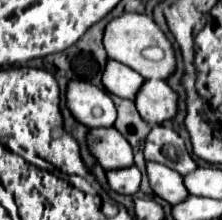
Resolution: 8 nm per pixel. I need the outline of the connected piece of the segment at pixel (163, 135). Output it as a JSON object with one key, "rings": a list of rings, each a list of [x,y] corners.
{"rings":[[[155,125],[145,139],[145,159],[167,165],[181,175],[197,169],[195,159],[187,153],[187,145],[177,131],[171,127]]]}

